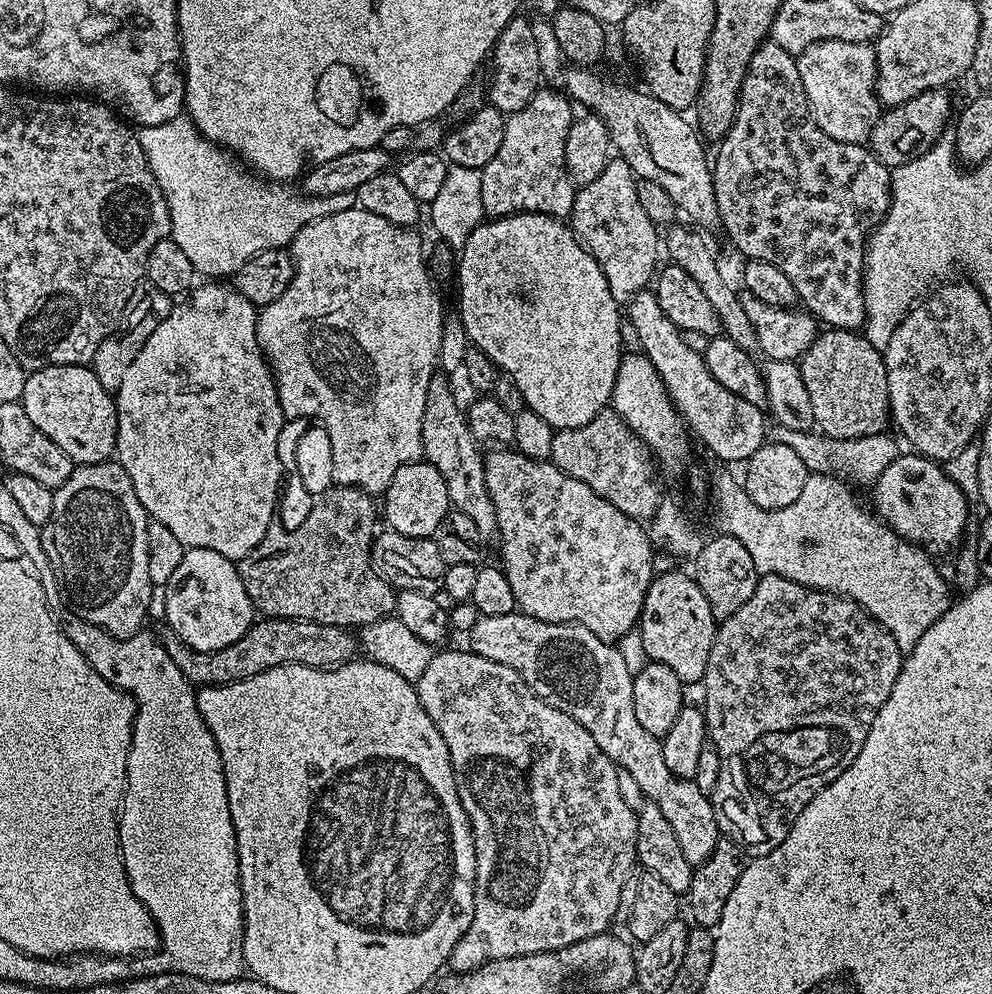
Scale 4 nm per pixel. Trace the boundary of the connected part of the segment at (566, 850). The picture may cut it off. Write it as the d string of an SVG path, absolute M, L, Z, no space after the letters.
M471 650L463 651L437 651L430 658L430 666L422 670L422 678L414 681L416 693L426 714L430 714L434 726L438 726L446 742L446 750L450 750L450 762L456 771L456 778L461 787L460 801L472 827L476 850L474 918L466 934L462 934L462 938L454 946L452 955L448 958L447 967L453 973L473 972L487 959L529 956L539 952L560 952L586 938L607 933L611 929L608 927L611 926L616 911L619 908L621 911L622 908L622 886L626 886L626 878L633 875L638 864L636 858L637 809L628 805L628 800L624 797L624 788L620 785L621 773L611 758L600 749L598 742L594 742L590 730L586 730L586 726L570 718L570 714L547 704L520 675L510 670L510 666L502 666L502 662L490 662L490 658L482 658Z

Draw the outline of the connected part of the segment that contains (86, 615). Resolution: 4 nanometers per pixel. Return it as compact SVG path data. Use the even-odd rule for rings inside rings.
M115 459L103 460L97 464L82 464L73 467L70 478L62 482L62 486L54 491L54 514L50 514L50 522L46 522L40 529L40 541L44 547L46 558L56 575L56 582L60 585L66 600L69 600L71 611L77 616L81 616L86 622L106 630L112 636L130 638L136 635L145 627L144 619L148 616L148 607L152 604L152 591L154 585L150 578L150 558L148 557L148 547L146 546L146 534L148 533L149 515L147 510L138 502L138 494L134 490L134 482L130 482L130 474Z

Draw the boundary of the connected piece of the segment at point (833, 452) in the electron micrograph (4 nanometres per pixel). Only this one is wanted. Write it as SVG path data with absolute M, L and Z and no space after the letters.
M776 424L773 429L773 432L772 429L770 432L770 440L774 443L790 446L799 458L802 458L809 473L830 472L843 474L849 481L869 480L869 482L875 482L896 461L898 455L896 444L891 440L891 435L888 434L863 436L853 440L835 440L833 436L825 436L816 430L795 432L781 424Z

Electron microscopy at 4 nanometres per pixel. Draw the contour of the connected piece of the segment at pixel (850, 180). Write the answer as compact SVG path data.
M771 42L761 46L752 58L752 65L748 68L747 76L744 77L742 99L736 119L733 121L731 131L721 144L724 145L721 146L720 153L714 156L712 181L718 198L723 231L728 231L728 236L736 243L737 250L748 260L761 260L778 266L778 270L782 270L782 274L786 274L786 278L790 278L790 282L794 282L797 297L802 301L803 307L811 312L821 325L828 324L824 326L829 329L863 329L865 321L868 319L868 310L864 301L866 253L870 245L870 237L888 217L888 211L892 209L892 172L889 168L873 154L871 147L850 142L838 142L834 138L830 138L830 134L826 134L826 130L822 130L818 126L818 122L812 117L812 107L808 105L797 57L791 56L786 50L777 48Z

